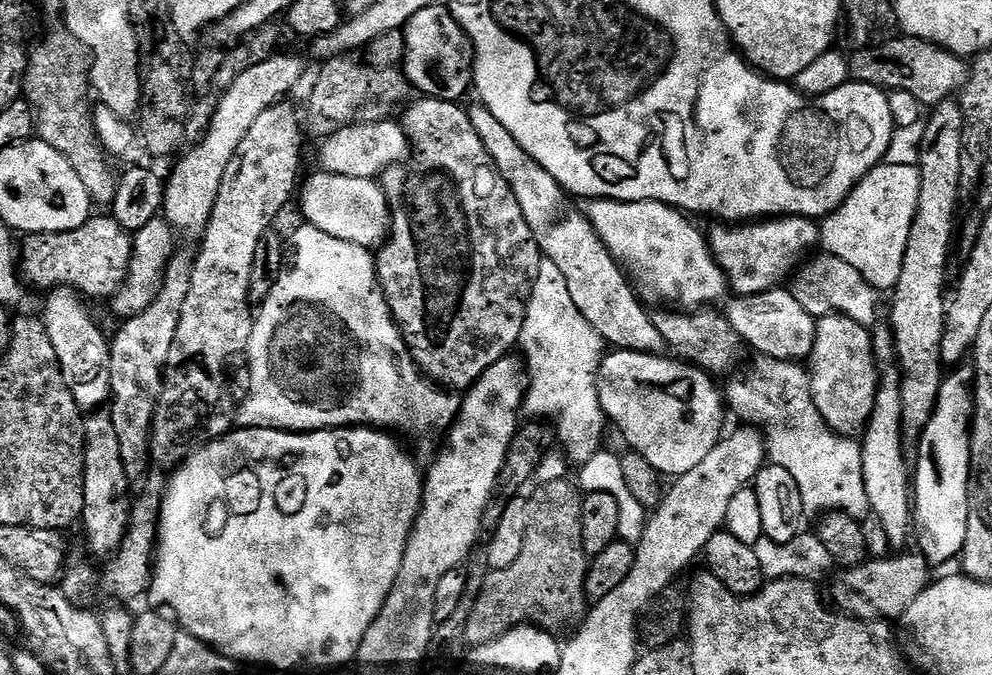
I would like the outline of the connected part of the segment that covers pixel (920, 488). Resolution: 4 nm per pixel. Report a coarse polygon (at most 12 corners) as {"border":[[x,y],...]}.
{"border":[[971,367],[949,371],[914,460],[914,544],[964,550]]}

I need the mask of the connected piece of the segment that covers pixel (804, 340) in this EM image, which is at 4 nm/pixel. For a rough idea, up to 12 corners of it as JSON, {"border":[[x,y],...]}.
{"border":[[787,287],[727,301],[753,353],[811,355],[817,317]]}

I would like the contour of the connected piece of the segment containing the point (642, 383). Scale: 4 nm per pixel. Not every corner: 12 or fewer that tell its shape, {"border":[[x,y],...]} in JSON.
{"border":[[609,351],[605,417],[665,477],[720,443],[717,381],[679,358]]}

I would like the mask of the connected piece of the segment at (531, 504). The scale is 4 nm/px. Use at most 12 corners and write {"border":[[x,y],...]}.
{"border":[[582,492],[527,497],[514,566],[483,577],[464,628],[571,633],[586,615]]}

